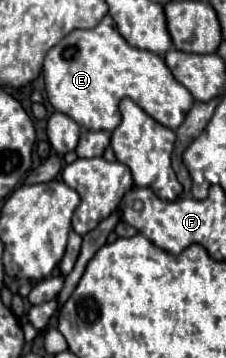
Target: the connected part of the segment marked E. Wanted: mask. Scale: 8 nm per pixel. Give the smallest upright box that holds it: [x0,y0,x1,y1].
[43,16,193,130]

